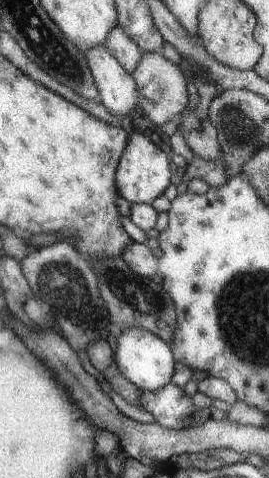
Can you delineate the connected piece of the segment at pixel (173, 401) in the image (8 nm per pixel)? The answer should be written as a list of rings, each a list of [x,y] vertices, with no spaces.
[[[171,382],[153,392],[141,390],[139,400],[141,407],[150,412],[155,417],[155,423],[163,428],[185,430],[201,424],[188,422],[198,409],[193,404],[192,396],[187,396],[182,388]]]

